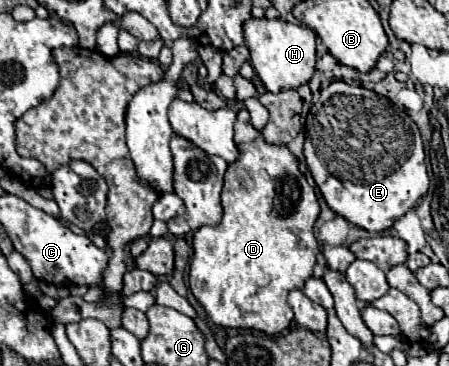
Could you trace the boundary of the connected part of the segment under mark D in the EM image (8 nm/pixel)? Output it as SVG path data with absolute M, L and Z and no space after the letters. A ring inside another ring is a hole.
M246 110L238 112L238 120L234 126L234 142L240 154L224 174L224 216L220 220L220 226L202 226L194 232L189 289L214 324L224 328L252 328L274 336L286 330L294 318L292 308L286 302L288 292L294 288L304 288L304 282L312 276L312 268L320 252L314 238L314 222L320 214L320 206L314 188L298 170L294 154L286 146L268 144L262 134L254 126L250 126L250 114ZM288 216L292 218L292 226L280 226L278 222L286 222Z

